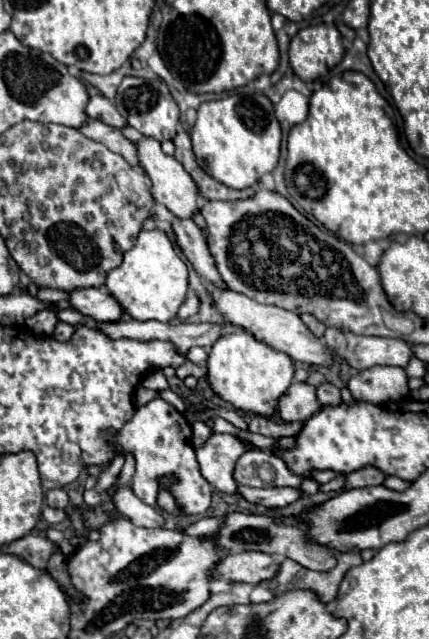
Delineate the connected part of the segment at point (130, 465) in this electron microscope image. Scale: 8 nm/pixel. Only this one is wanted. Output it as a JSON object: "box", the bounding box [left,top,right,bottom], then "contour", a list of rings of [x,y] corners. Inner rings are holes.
{"box":[114,455,164,527],"contour":[[[128,455],[126,463],[124,463],[124,471],[120,473],[120,485],[116,489],[114,495],[114,505],[116,509],[126,515],[134,525],[138,527],[164,527],[164,517],[162,511],[156,507],[146,505],[144,501],[140,501],[132,489],[130,489],[130,479],[134,475],[134,457]]]}

